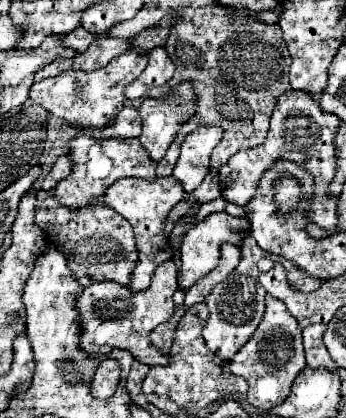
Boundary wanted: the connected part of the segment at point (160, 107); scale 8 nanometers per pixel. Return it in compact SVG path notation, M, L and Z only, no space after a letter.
M183 82L166 100L145 98L139 106L143 132L139 142L153 160L161 160L177 134L177 128L195 114L195 94L190 82Z

